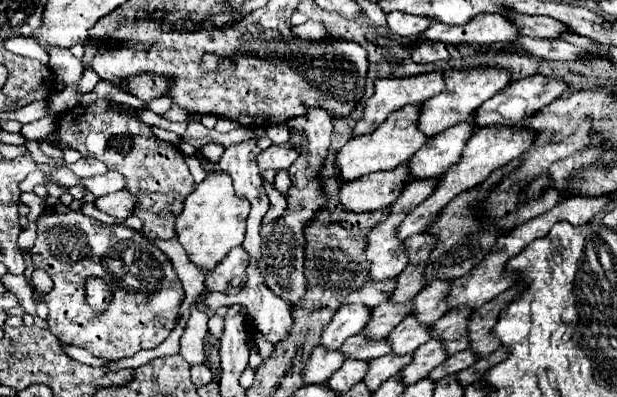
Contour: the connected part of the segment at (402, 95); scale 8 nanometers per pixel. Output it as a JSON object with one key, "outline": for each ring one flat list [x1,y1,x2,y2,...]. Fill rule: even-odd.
{"outline":[[435,70,435,72,427,72,427,74,419,74,419,76,409,76,409,78,391,78,391,80,377,80,375,82,375,94,365,102,363,108,363,118,359,118,359,122,355,124,351,138,363,136,373,132,391,112,407,106,407,104,417,104,417,102,425,102,431,96,437,96,439,92,443,92,445,82,443,82,443,72]]}

